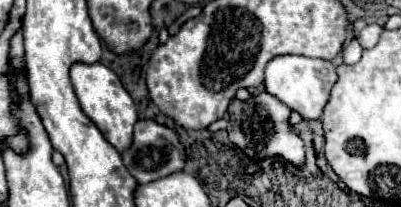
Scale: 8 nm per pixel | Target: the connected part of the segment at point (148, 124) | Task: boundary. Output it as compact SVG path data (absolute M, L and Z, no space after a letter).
M151 118L139 120L135 124L135 134L133 134L133 144L127 152L123 152L123 164L127 166L127 170L133 174L133 178L139 184L147 184L159 178L165 178L169 174L181 172L185 168L185 150L183 150L183 142L179 142L179 136L175 130L157 124Z

